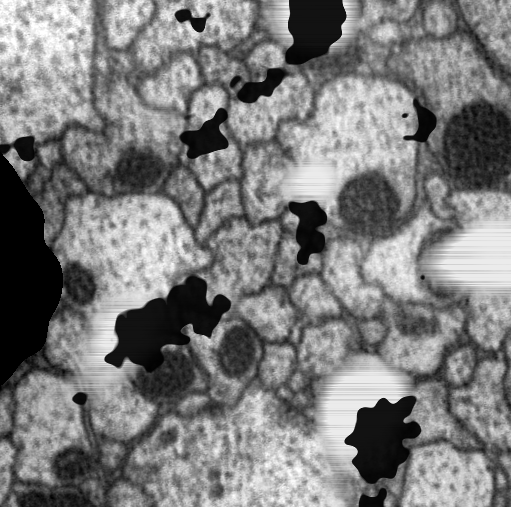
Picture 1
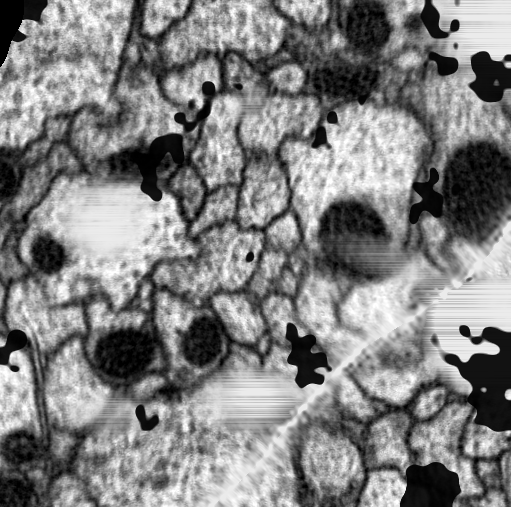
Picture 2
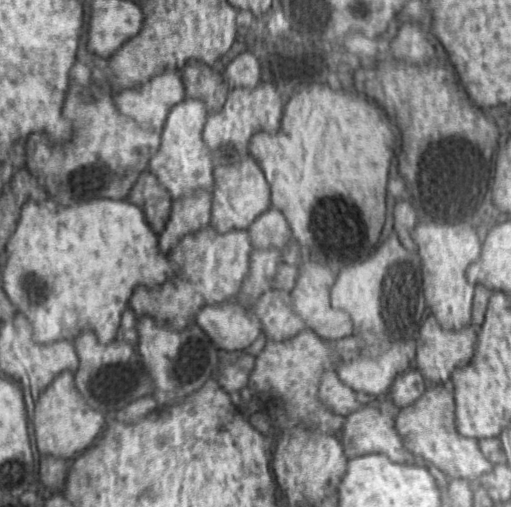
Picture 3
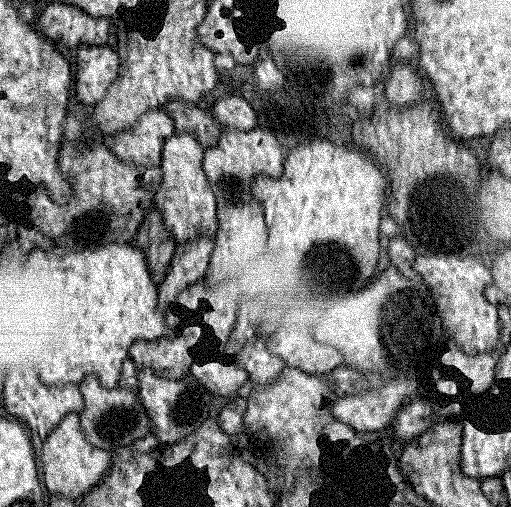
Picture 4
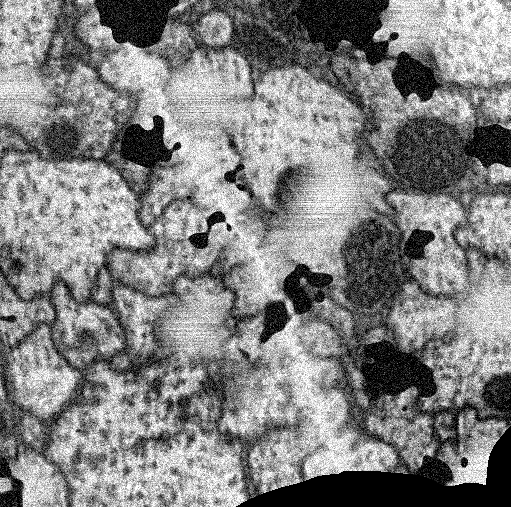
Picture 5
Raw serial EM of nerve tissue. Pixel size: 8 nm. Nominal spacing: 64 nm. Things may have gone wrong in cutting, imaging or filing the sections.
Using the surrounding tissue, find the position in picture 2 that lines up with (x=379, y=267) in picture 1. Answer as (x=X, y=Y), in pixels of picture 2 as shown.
(x=360, y=310)

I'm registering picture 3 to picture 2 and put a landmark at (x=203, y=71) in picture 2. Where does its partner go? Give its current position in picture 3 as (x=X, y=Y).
(x=163, y=83)

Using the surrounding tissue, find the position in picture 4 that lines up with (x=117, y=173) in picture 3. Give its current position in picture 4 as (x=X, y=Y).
(x=123, y=213)

